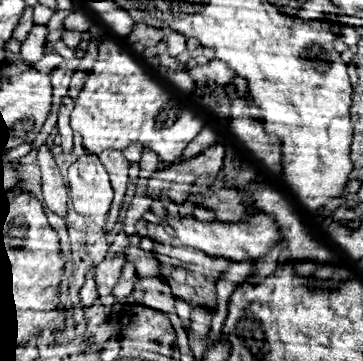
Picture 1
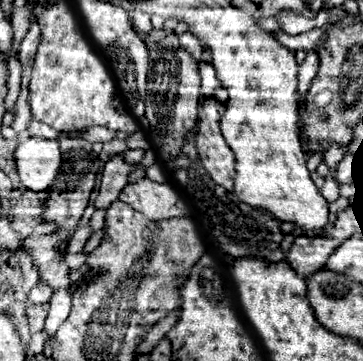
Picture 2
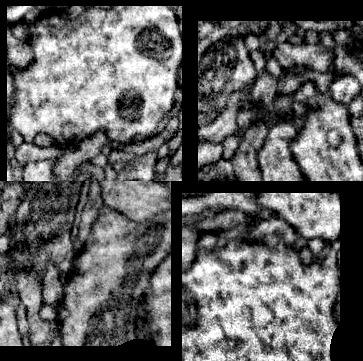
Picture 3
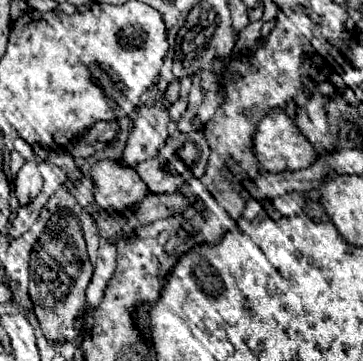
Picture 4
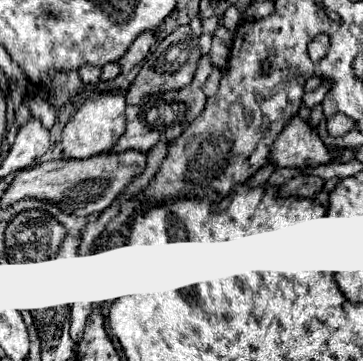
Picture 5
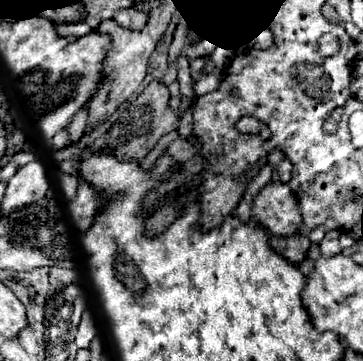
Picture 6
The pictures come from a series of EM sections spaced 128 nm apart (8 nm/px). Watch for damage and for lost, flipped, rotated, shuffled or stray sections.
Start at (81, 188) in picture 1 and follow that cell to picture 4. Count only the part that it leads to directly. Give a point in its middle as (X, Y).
(29, 182)

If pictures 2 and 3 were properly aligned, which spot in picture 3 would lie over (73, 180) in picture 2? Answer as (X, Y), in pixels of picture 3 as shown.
(66, 183)

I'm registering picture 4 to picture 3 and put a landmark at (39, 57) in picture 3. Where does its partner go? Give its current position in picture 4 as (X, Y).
(27, 65)

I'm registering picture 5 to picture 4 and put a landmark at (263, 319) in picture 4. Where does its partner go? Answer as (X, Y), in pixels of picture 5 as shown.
(247, 357)

